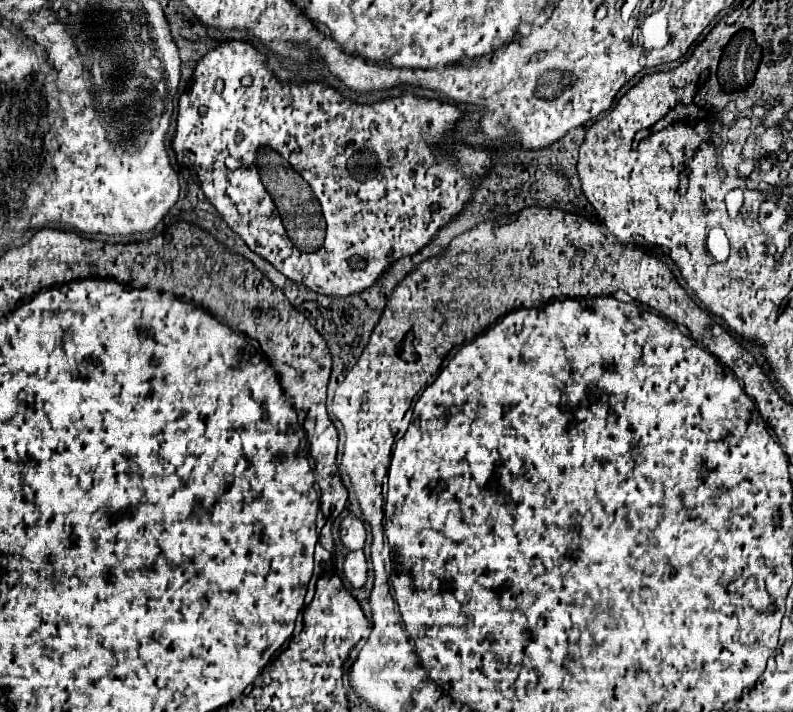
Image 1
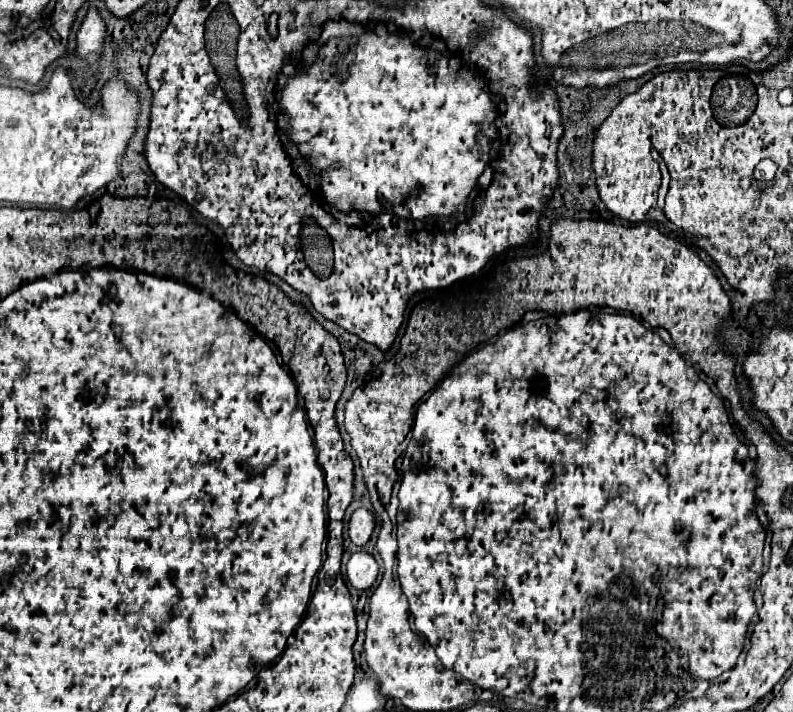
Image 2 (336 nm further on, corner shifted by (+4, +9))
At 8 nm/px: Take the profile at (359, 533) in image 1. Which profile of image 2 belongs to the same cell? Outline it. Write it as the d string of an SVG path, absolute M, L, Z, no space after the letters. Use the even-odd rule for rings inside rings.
M356 509L352 513L350 531L348 531L352 543L358 545L358 547L362 547L364 543L368 543L372 531L374 531L374 515L368 509Z

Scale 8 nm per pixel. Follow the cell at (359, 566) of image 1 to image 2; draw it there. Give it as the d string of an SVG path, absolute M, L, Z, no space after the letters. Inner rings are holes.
M356 551L346 563L346 575L350 585L356 589L368 589L378 577L378 563L376 559L366 551Z

